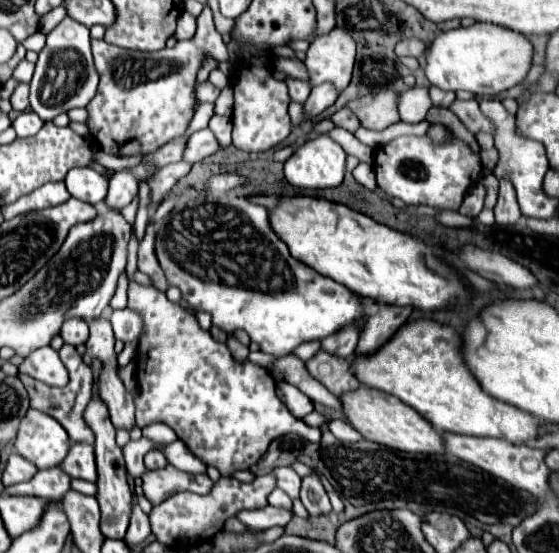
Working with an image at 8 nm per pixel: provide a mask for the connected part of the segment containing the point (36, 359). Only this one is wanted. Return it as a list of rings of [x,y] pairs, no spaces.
[[[43,347],[43,349],[37,349],[35,353],[29,353],[19,365],[19,373],[31,375],[33,379],[39,379],[55,387],[63,387],[69,381],[67,367],[59,359],[59,353],[53,351],[51,347]]]

